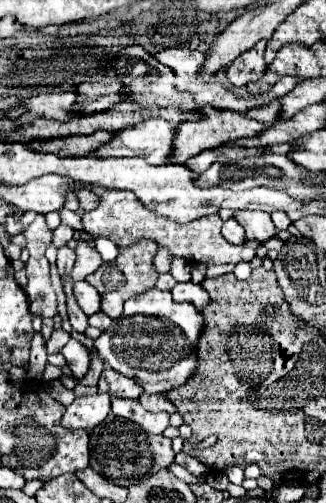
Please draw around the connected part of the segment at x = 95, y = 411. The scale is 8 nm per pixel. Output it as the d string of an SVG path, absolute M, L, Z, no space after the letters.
M91 394L91 396L81 396L75 398L75 402L71 406L67 406L61 426L63 428L95 428L101 422L105 422L105 418L111 412L111 396L109 394Z

